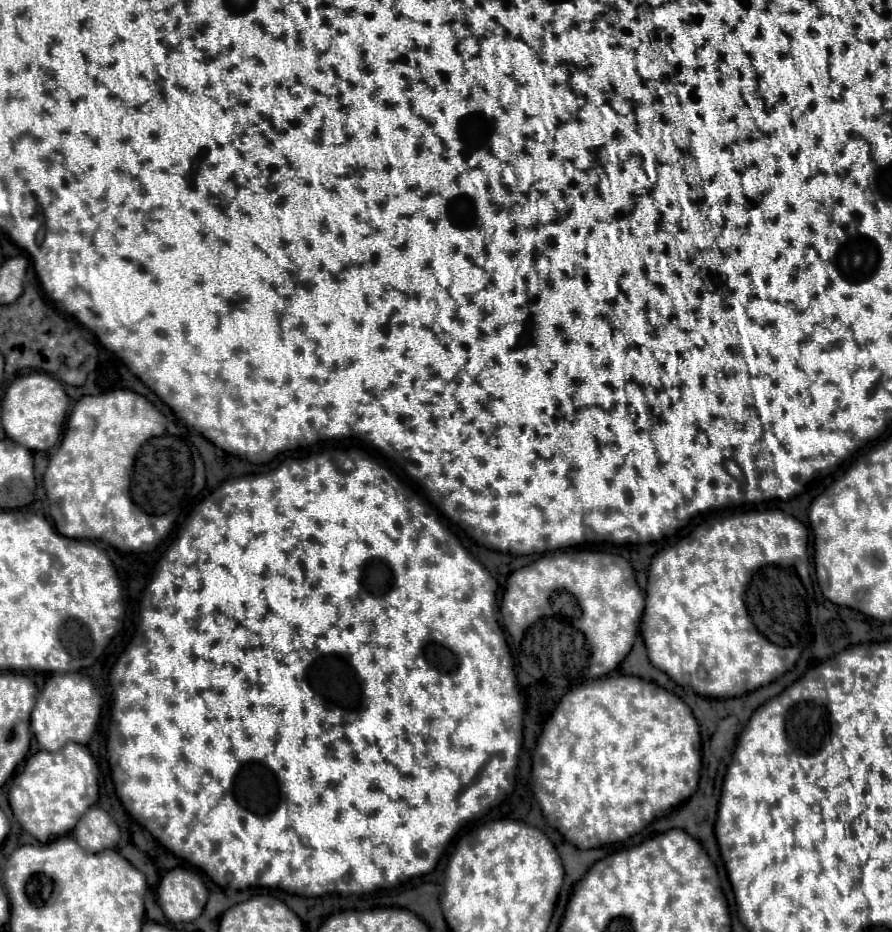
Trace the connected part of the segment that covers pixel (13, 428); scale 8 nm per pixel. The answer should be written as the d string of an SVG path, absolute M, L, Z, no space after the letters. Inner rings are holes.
M30 373L18 377L2 399L2 425L12 441L20 441L20 445L28 445L32 451L48 451L60 439L64 419L68 409L68 395L64 387L46 373Z

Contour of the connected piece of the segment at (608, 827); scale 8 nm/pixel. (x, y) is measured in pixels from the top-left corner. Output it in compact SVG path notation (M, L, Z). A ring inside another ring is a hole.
M612 673L566 693L542 729L532 755L534 797L550 827L580 849L618 843L684 803L698 787L700 729L690 707L642 677Z

